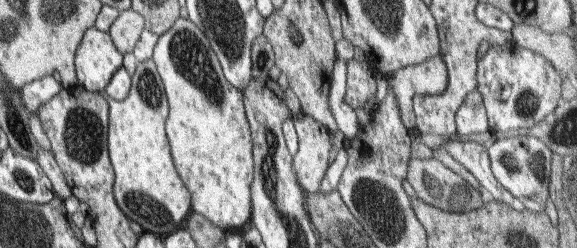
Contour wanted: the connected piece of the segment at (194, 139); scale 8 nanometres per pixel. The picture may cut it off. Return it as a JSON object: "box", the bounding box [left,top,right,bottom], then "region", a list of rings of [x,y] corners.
{"box":[151,17,254,232],"region":[[[178,17],[164,34],[159,35],[151,58],[163,81],[169,105],[165,132],[171,146],[173,163],[190,192],[193,212],[205,216],[218,229],[230,232],[238,226],[244,226],[251,218],[254,161],[243,91],[228,83],[208,37],[190,19]]]}

